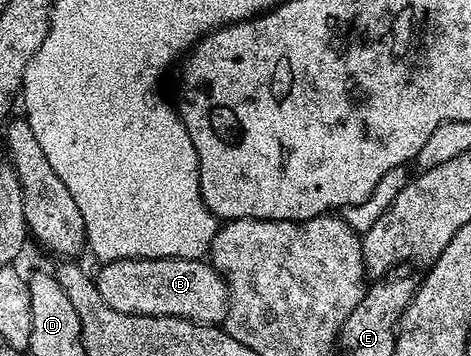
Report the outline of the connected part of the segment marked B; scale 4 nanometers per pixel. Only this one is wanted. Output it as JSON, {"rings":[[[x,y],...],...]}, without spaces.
{"rings":[[[115,260],[101,267],[96,289],[110,310],[135,316],[173,316],[219,325],[228,309],[228,284],[211,263],[199,260]]]}

